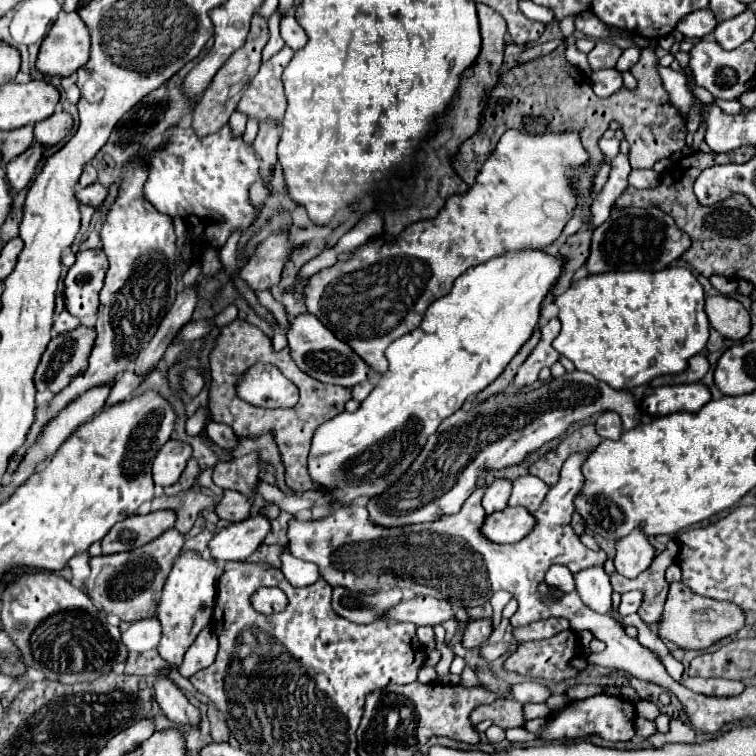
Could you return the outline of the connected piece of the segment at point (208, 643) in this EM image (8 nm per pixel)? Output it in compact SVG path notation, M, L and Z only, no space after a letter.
M208 625L206 630L202 630L202 636L198 636L194 640L194 644L186 652L182 664L176 666L176 670L184 678L190 678L198 670L204 670L206 666L210 666L214 662L214 658L216 658L216 652L218 652L218 640L216 640L216 636L212 632L211 625Z

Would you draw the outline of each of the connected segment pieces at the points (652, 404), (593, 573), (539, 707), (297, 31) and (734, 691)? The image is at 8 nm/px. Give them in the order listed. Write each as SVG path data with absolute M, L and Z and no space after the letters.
M702 382L682 386L652 388L642 406L650 416L668 416L674 412L698 412L710 400L710 390Z
M588 568L584 572L578 572L574 580L576 580L576 590L580 592L580 598L586 606L590 606L598 614L610 612L612 586L604 568Z
M524 704L524 722L530 722L534 718L546 718L548 714L548 704Z
M284 16L282 18L282 22L280 22L280 34L282 34L284 42L292 50L300 50L306 44L306 40L308 40L306 32L302 30L302 26L296 22L294 16Z
M686 678L682 684L706 696L738 696L744 690L744 684L740 680L726 678Z

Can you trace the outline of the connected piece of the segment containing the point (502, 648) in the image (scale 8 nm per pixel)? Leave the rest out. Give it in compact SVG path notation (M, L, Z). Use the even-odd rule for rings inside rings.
M498 642L498 644L486 644L486 646L482 646L482 656L486 658L486 660L496 660L498 656L502 656L502 654L506 654L508 652L508 646L510 644L506 644L506 642Z

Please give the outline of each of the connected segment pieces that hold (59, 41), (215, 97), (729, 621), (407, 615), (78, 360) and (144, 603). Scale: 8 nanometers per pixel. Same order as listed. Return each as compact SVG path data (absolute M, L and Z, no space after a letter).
M60 12L38 52L38 70L50 76L68 76L86 64L90 34L78 12Z
M256 10L256 14L252 16L252 26L250 26L246 44L244 44L242 48L238 48L238 52L234 52L234 56L230 56L230 60L226 60L226 64L216 72L214 80L210 82L210 88L206 88L204 96L200 98L198 106L194 108L192 128L196 130L198 136L212 134L212 132L220 130L220 128L228 122L230 114L232 114L232 112L236 110L236 106L238 106L238 100L242 98L242 92L246 92L246 84L250 84L250 80L258 74L260 54L262 54L262 48L268 44L268 40L270 40L268 20Z
M674 582L674 584L670 584L668 600L666 600L664 612L658 620L658 636L664 642L672 642L684 650L706 650L714 642L718 642L730 634L736 634L742 626L744 626L744 614L738 606L734 606L730 602L718 602L712 598L698 596L696 592L686 588L686 584Z
M414 596L410 600L402 600L398 606L388 610L386 618L412 622L416 626L436 626L446 620L456 620L456 614L446 600L438 600L432 596Z
M84 324L52 338L46 352L42 354L42 360L34 376L36 390L48 388L54 394L64 390L74 376L86 370L92 344L94 328L88 328Z
M172 528L142 548L112 556L92 558L90 560L92 574L86 582L88 596L94 600L94 604L102 606L110 616L116 616L118 620L124 622L134 622L154 616L162 586L166 582L166 576L170 574L170 568L180 556L182 546L184 546L184 536L176 528Z

